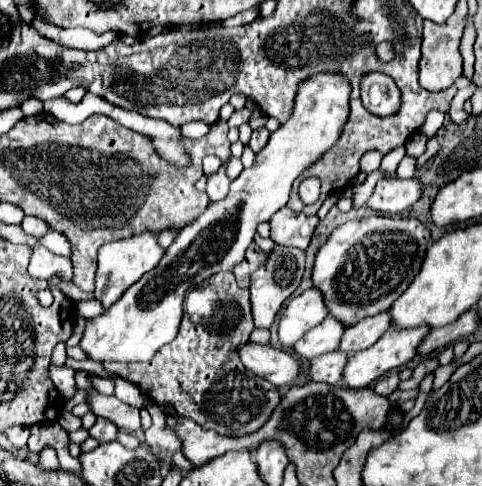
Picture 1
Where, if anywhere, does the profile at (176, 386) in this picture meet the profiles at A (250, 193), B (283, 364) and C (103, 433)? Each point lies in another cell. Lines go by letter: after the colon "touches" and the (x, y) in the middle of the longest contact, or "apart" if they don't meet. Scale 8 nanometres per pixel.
A: touches (155, 352)
B: touches (252, 371)
C: apart

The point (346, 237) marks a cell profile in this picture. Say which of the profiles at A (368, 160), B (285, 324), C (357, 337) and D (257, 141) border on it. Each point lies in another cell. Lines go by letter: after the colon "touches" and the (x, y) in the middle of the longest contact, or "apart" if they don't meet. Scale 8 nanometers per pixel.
A: apart
B: touches (323, 299)
C: touches (365, 317)
D: apart

